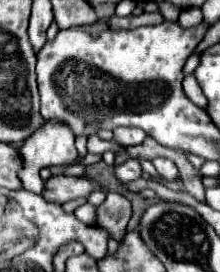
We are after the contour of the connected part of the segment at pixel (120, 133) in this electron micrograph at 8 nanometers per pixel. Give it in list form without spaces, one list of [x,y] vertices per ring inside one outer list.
[[[118,127],[114,129],[114,139],[120,143],[120,145],[138,145],[146,139],[146,133],[142,133],[142,129],[134,129],[134,127]]]

